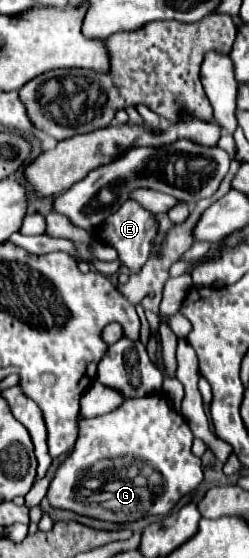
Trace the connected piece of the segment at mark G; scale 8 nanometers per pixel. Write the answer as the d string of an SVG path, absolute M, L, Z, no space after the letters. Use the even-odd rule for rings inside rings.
M162 393L128 399L108 415L80 421L80 435L72 453L58 465L46 499L54 509L68 509L108 523L134 523L144 517L168 515L172 507L202 483L200 459L190 453L192 431L184 417L170 411Z

